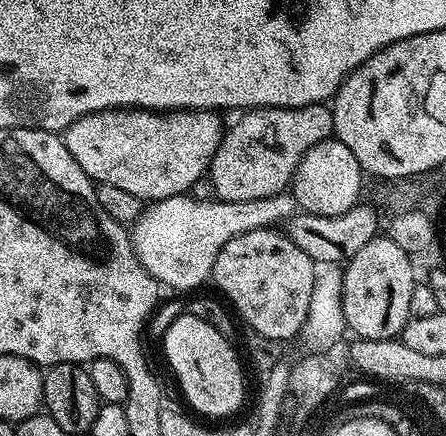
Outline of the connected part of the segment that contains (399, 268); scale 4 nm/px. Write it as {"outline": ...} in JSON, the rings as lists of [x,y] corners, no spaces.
{"outline":[[[378,236],[372,238],[355,256],[351,256],[348,262],[344,263],[342,276],[342,308],[345,317],[345,325],[350,331],[354,330],[357,338],[367,340],[387,340],[396,338],[401,333],[407,323],[409,323],[409,313],[411,312],[411,292],[415,285],[413,279],[414,259],[399,248],[394,240],[388,236]]]}

